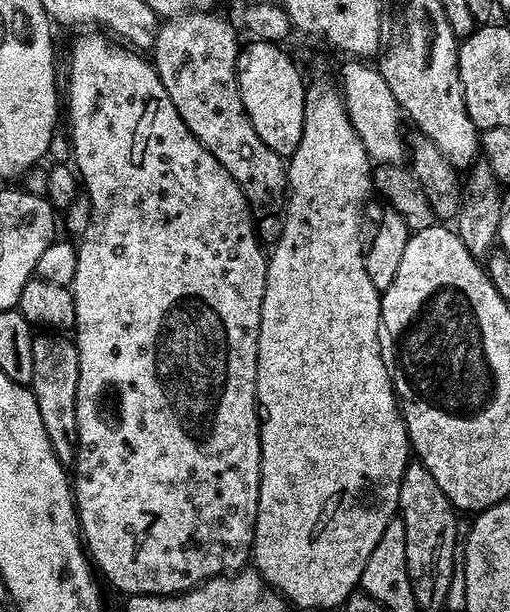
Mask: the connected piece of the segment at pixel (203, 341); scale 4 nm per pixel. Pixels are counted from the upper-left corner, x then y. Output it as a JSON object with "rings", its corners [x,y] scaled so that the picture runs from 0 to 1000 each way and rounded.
{"rings":[[[163,52],[163,54],[157,54],[157,56],[163,56],[163,57],[159,57],[159,59],[157,59],[157,62],[155,62],[155,64],[151,64],[151,65],[149,65],[149,69],[147,69],[147,70],[143,70],[143,72],[141,72],[141,75],[139,75],[139,96],[135,96],[135,98],[133,98],[133,101],[131,101],[131,141],[129,141],[129,134],[127,134],[127,199],[133,199],[133,203],[135,203],[135,204],[139,204],[139,245],[141,245],[141,248],[143,248],[143,250],[147,250],[147,265],[145,265],[145,263],[143,263],[143,271],[145,271],[145,276],[147,276],[147,278],[149,278],[149,279],[151,279],[151,284],[153,284],[153,289],[155,289],[155,291],[157,291],[157,292],[159,292],[159,304],[161,304],[161,309],[163,309],[163,310],[165,310],[165,312],[167,312],[167,315],[169,315],[169,319],[171,319],[171,325],[173,325],[173,327],[175,327],[175,333],[176,333],[176,335],[178,335],[178,351],[176,351],[176,353],[175,353],[175,373],[167,373],[167,379],[165,379],[165,381],[163,381],[163,384],[161,384],[161,386],[159,386],[159,394],[157,394],[157,395],[155,395],[155,397],[153,397],[153,402],[151,402],[151,407],[153,407],[153,410],[155,410],[155,417],[153,417],[153,418],[151,418],[151,444],[149,444],[149,446],[147,446],[147,458],[145,458],[145,461],[141,461],[141,462],[139,462],[139,466],[137,466],[137,469],[135,469],[135,472],[137,472],[137,475],[139,475],[139,482],[143,482],[143,484],[145,484],[145,487],[147,487],[147,536],[145,536],[145,541],[143,541],[143,557],[145,557],[145,560],[147,560],[147,567],[149,567],[149,569],[151,569],[151,575],[153,575],[153,577],[155,577],[155,613],[153,613],[153,614],[151,614],[151,727],[147,727],[147,752],[145,752],[145,757],[143,757],[143,766],[147,766],[147,775],[145,775],[145,768],[143,768],[143,812],[145,812],[145,817],[147,817],[147,832],[149,832],[149,835],[151,835],[151,838],[153,838],[153,842],[155,842],[155,863],[157,863],[157,868],[159,868],[159,877],[161,877],[161,881],[163,881],[163,884],[165,884],[165,887],[167,887],[167,897],[169,897],[169,900],[171,900],[171,904],[173,904],[173,907],[175,907],[175,910],[176,910],[176,913],[178,913],[178,917],[180,917],[180,920],[184,920],[184,923],[186,923],[186,925],[188,925],[188,926],[190,926],[190,931],[192,931],[192,936],[194,936],[194,938],[196,938],[196,940],[200,940],[200,943],[202,943],[202,938],[204,938],[204,941],[206,941],[206,943],[210,943],[210,944],[212,944],[212,948],[214,948],[214,949],[218,949],[218,951],[220,951],[220,954],[222,954],[222,956],[225,956],[225,958],[227,958],[227,961],[229,961],[229,962],[233,962],[233,964],[243,964],[243,967],[245,967],[245,969],[243,969],[243,972],[249,972],[249,974],[255,974],[255,972],[261,972],[261,971],[365,971],[365,969],[367,969],[367,966],[371,966],[371,964],[380,964],[380,962],[382,962],[382,959],[384,959],[384,958],[388,958],[388,956],[390,956],[390,953],[392,953],[392,951],[408,951],[408,949],[410,949],[410,948],[412,948],[412,946],[414,946],[414,944],[427,944],[427,943],[431,943],[431,941],[451,941],[451,940],[455,940],[455,938],[459,938],[459,936],[463,936],[463,935],[467,935],[467,933],[471,933],[471,931],[475,931],[475,930],[478,930],[478,926],[482,926],[482,925],[484,925],[484,923],[486,923],[486,918],[488,918],[488,913],[490,913],[490,912],[492,912],[492,910],[494,910],[494,904],[492,904],[492,892],[494,892],[494,891],[496,891],[496,887],[498,887],[498,886],[500,886],[500,851],[502,851],[502,850],[504,850],[504,824],[506,824],[506,822],[508,822],[508,781],[510,781],[510,779],[512,779],[512,758],[510,758],[510,757],[508,757],[508,753],[510,753],[510,752],[512,752],[512,725],[510,725],[510,724],[508,724],[508,691],[510,691],[510,688],[512,688],[512,672],[510,672],[510,668],[508,668],[508,665],[506,665],[506,662],[504,662],[504,652],[502,652],[502,647],[500,647],[500,636],[502,636],[502,634],[504,634],[504,562],[506,562],[506,560],[508,560],[508,538],[510,538],[510,536],[512,536],[512,497],[514,497],[514,495],[516,495],[516,492],[518,492],[518,490],[520,490],[520,464],[522,464],[522,462],[524,462],[524,423],[525,423],[525,417],[524,417],[524,415],[522,415],[522,413],[520,413],[520,408],[518,408],[518,415],[516,415],[516,408],[514,408],[514,405],[512,405],[512,404],[508,404],[508,395],[506,395],[506,392],[504,392],[504,391],[500,391],[500,369],[498,369],[498,366],[496,366],[496,364],[492,364],[492,348],[496,348],[496,343],[494,343],[494,338],[492,338],[492,337],[490,337],[490,335],[488,335],[488,332],[486,332],[486,328],[484,328],[484,322],[480,322],[480,319],[476,319],[476,315],[475,315],[475,314],[473,314],[473,307],[471,307],[471,306],[469,306],[469,304],[467,304],[467,302],[465,302],[465,299],[463,299],[463,297],[461,297],[461,296],[459,296],[459,294],[457,294],[457,288],[449,288],[449,281],[441,281],[441,275],[433,275],[433,268],[425,268],[425,261],[424,261],[424,260],[422,260],[422,258],[420,258],[420,257],[418,257],[418,253],[414,253],[414,250],[412,250],[412,248],[410,248],[410,247],[406,247],[406,245],[404,245],[404,243],[402,243],[402,240],[398,240],[398,237],[396,237],[396,235],[394,235],[394,234],[390,234],[390,230],[388,230],[388,229],[386,229],[386,227],[382,227],[382,224],[380,224],[380,222],[378,222],[378,216],[371,216],[371,209],[369,209],[369,208],[367,208],[367,204],[365,204],[365,203],[363,203],[363,196],[355,196],[355,190],[353,190],[353,188],[351,188],[351,185],[349,185],[349,183],[347,183],[347,176],[345,176],[345,175],[343,175],[343,172],[341,172],[341,170],[339,170],[339,163],[331,163],[331,150],[324,150],[324,137],[316,137],[316,131],[314,131],[314,129],[312,129],[312,121],[310,121],[310,119],[308,119],[308,116],[304,116],[304,111],[302,111],[302,106],[298,106],[298,103],[296,103],[296,101],[294,101],[294,100],[290,100],[290,96],[288,96],[288,101],[286,101],[286,98],[284,98],[284,96],[280,96],[280,95],[286,95],[286,93],[282,93],[282,90],[280,90],[280,88],[278,88],[278,87],[275,87],[275,83],[271,83],[271,82],[267,82],[267,80],[263,80],[263,78],[259,78],[259,77],[255,77],[255,75],[251,75],[251,74],[247,74],[247,72],[235,72],[235,70],[233,70],[233,69],[231,69],[231,67],[225,67],[225,65],[214,65],[214,62],[212,62],[212,57],[210,57],[210,56],[208,56],[208,54],[202,54],[202,52]]]}

